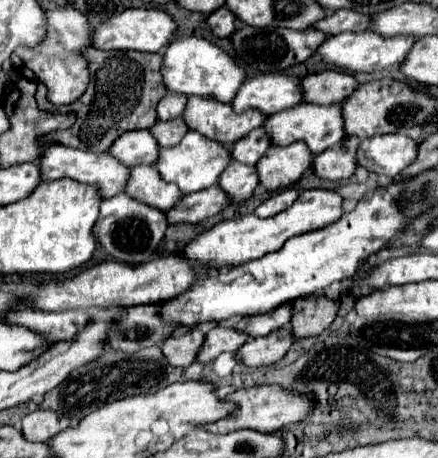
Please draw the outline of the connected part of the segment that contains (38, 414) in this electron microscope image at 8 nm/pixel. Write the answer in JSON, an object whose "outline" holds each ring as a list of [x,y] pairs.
{"outline":[[[36,409],[22,417],[22,433],[28,441],[50,441],[66,427],[70,427],[70,417],[50,409]]]}

